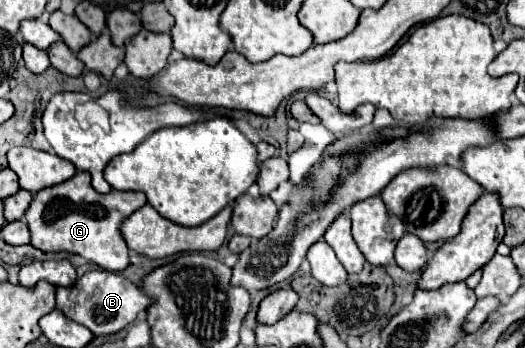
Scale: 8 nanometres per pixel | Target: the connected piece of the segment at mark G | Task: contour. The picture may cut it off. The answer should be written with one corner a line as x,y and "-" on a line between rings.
78,172
70,180
40,190
26,210
32,246
42,252
70,252
80,254
88,262
122,272
128,266
128,246
120,238
120,224
138,208
146,204
144,192
108,192
98,194
90,186
90,174

